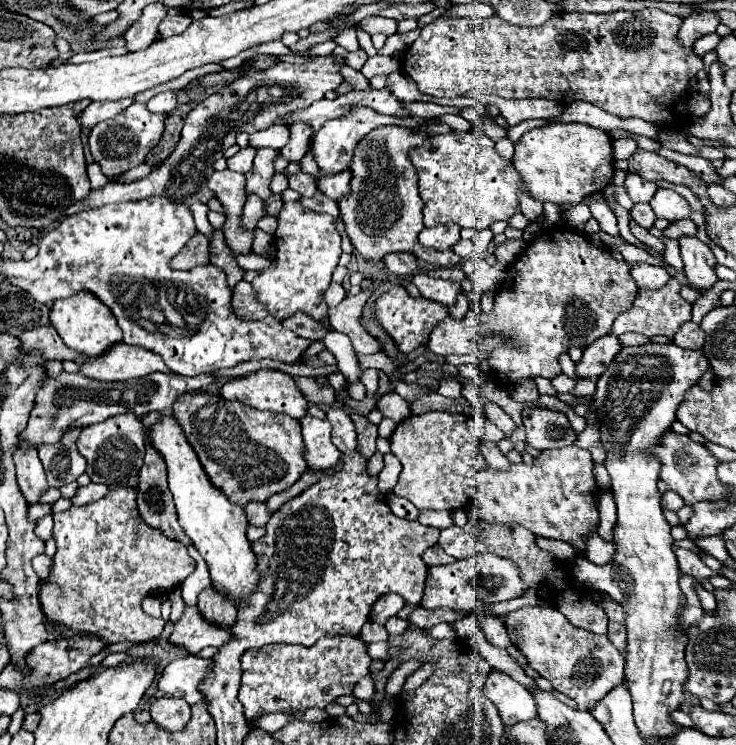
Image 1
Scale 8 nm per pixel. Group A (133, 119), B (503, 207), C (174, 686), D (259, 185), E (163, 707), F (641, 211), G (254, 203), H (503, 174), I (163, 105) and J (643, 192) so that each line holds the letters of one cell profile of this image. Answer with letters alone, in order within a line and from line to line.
A
B H
C
D
E
F
G
I
J

